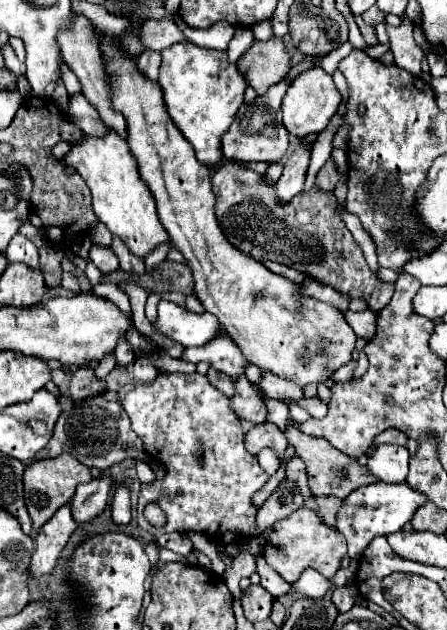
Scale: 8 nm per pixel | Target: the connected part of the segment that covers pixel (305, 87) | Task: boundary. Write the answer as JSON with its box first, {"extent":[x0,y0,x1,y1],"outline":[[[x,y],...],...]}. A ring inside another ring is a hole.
{"extent":[281,67,341,137],"outline":[[[321,67],[303,71],[289,87],[287,95],[283,97],[281,111],[283,111],[283,125],[285,129],[295,137],[307,137],[311,133],[321,133],[329,119],[335,115],[337,107],[341,103],[341,93],[337,91],[331,75],[327,75]]]}

